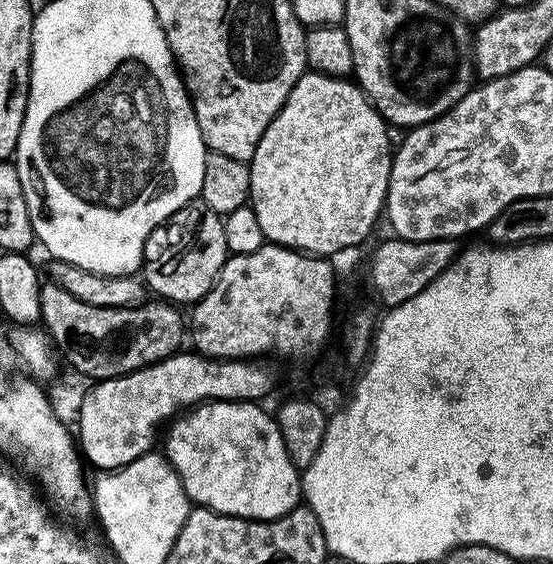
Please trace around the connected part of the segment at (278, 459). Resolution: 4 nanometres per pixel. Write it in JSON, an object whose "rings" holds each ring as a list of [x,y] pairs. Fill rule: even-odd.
{"rings":[[[208,401],[170,422],[166,430],[165,456],[177,471],[187,498],[196,506],[230,517],[247,517],[250,521],[272,521],[285,516],[300,504],[300,470],[289,459],[289,451],[285,451],[279,424],[263,407],[253,401]]]}

